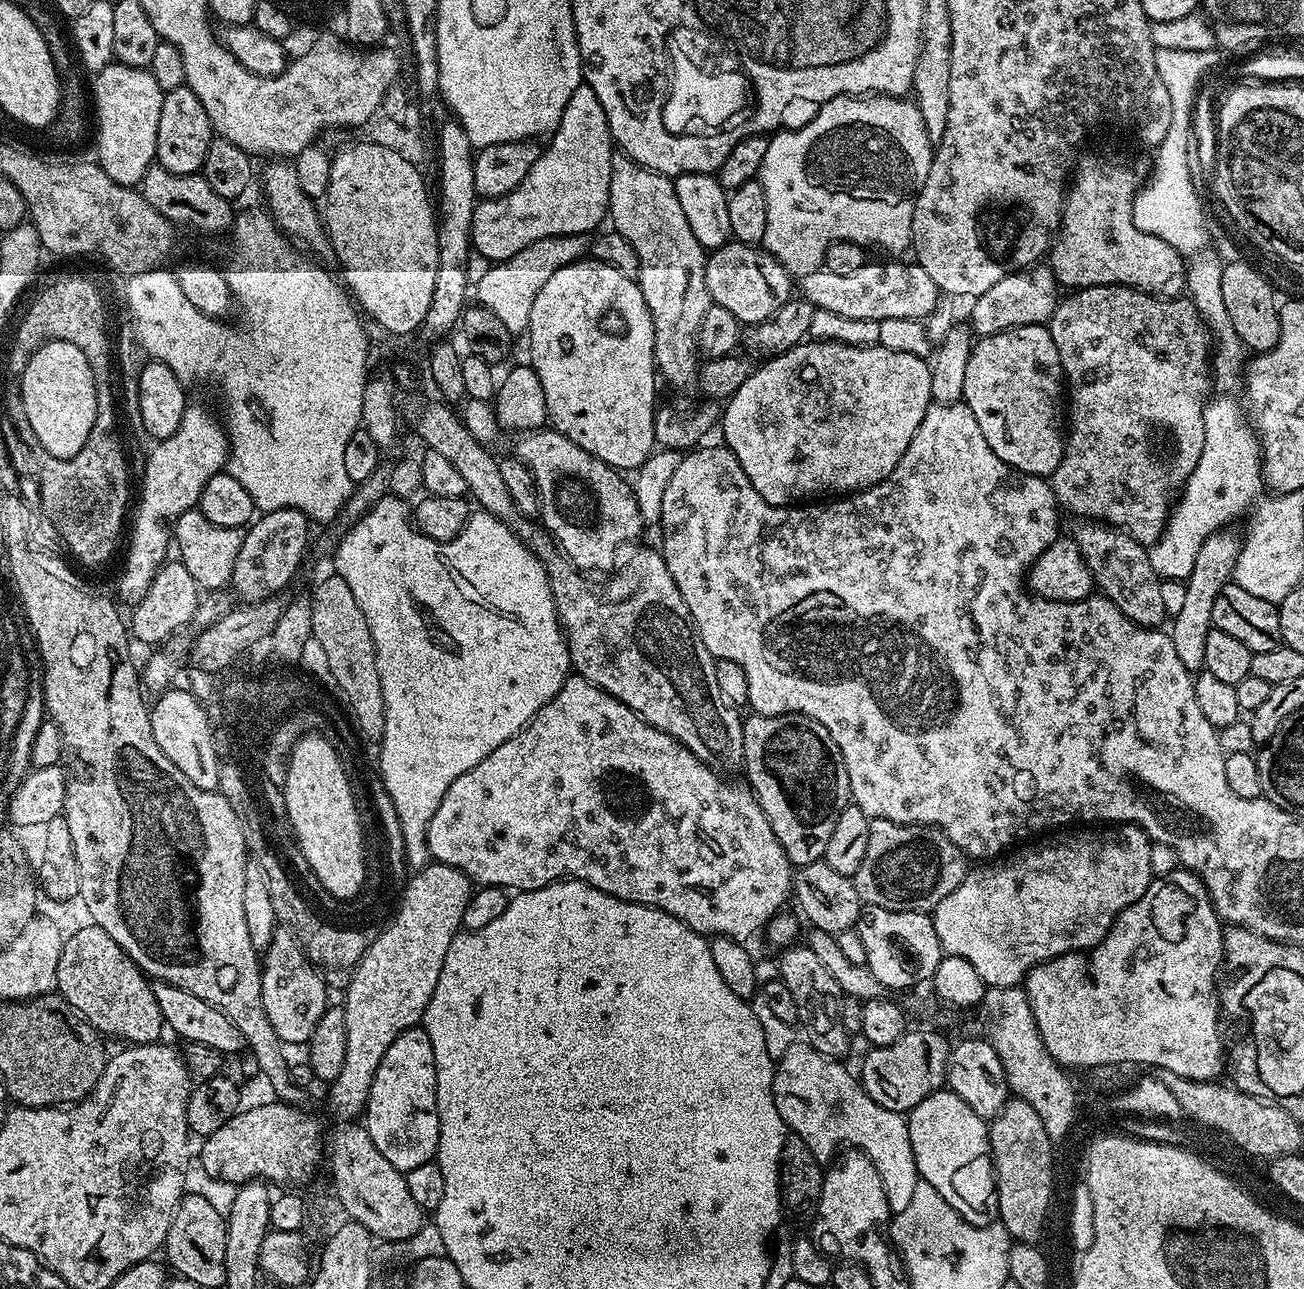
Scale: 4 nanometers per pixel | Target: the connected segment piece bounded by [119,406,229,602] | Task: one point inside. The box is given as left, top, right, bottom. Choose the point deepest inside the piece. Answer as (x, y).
(178, 469)

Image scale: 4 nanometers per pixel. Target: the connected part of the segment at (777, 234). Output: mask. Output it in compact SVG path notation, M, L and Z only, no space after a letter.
M869 94L867 96L839 96L819 105L815 116L807 124L802 125L801 128L777 131L766 146L766 158L762 158L758 177L761 186L766 190L766 234L762 241L763 247L775 260L782 262L788 275L793 278L821 271L825 267L824 256L827 248L836 241L848 241L852 244L867 246L869 249L870 247L881 248L884 252L905 251L907 253L912 246L912 219L916 196L926 182L926 174L932 165L933 151L934 141L926 132L926 122L922 120L922 114L915 99Z

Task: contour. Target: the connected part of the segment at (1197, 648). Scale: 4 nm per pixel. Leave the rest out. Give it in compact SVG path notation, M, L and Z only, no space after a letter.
M1228 531L1212 532L1210 538L1202 542L1202 550L1198 550L1198 558L1194 558L1194 570L1190 570L1186 581L1186 599L1182 610L1170 620L1174 651L1178 653L1178 659L1181 660L1184 669L1193 674L1201 671L1204 666L1206 634L1213 628L1214 598L1218 598L1218 590L1222 590L1222 586L1226 586L1232 580L1232 571L1240 553L1241 537Z

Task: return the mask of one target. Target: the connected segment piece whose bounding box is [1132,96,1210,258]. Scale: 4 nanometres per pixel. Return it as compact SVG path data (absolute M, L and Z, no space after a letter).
M1170 96L1170 130L1166 138L1155 149L1156 162L1152 166L1152 177L1132 199L1132 221L1142 234L1162 238L1170 242L1180 255L1191 258L1209 247L1210 226L1204 217L1204 203L1198 191L1198 180L1192 177L1192 119L1190 102L1198 102L1198 96L1188 96L1188 104L1180 104L1180 96Z

